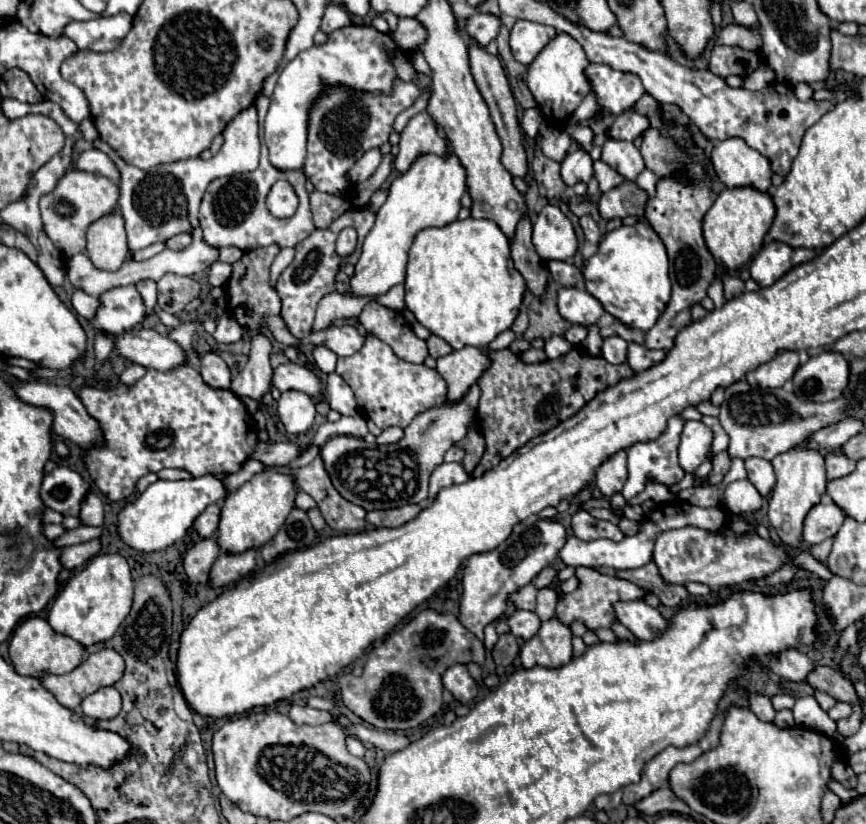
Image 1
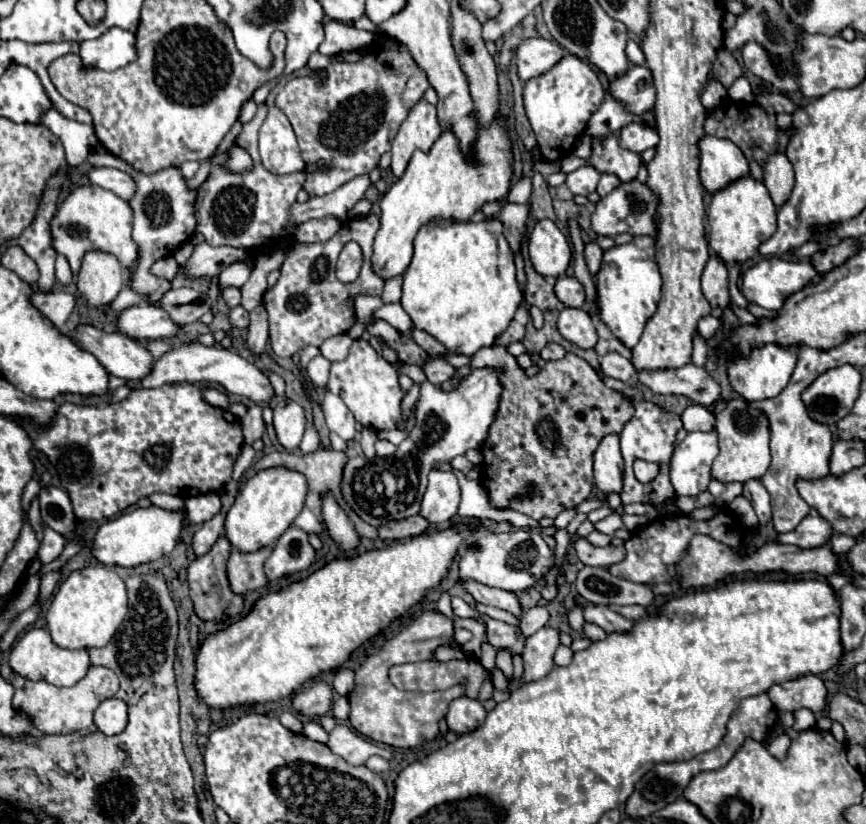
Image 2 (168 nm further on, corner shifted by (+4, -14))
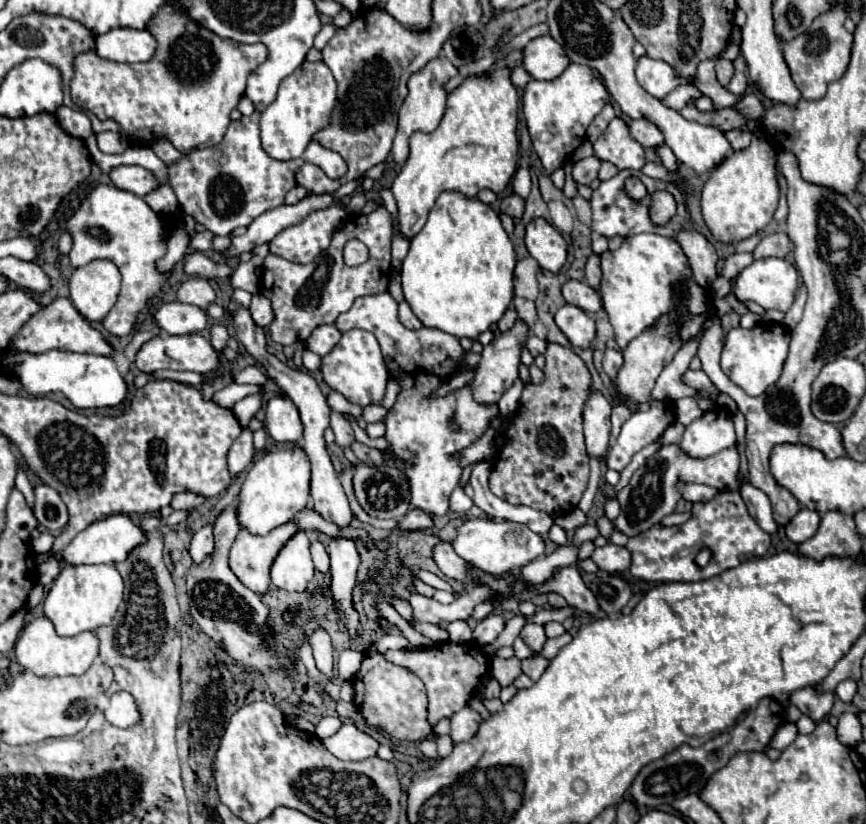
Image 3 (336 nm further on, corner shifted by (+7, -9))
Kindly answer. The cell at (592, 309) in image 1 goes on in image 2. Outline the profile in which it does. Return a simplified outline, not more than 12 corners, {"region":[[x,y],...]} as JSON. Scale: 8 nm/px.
{"region":[[563,308],[557,328],[579,348],[593,348],[597,332],[581,308]]}

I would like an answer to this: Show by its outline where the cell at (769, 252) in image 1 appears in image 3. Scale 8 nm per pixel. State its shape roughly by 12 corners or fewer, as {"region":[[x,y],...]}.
{"region":[[780,257],[756,259],[734,281],[738,301],[788,311],[798,271]]}

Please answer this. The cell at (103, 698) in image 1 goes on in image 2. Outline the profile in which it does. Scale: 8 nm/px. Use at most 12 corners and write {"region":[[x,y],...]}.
{"region":[[119,698],[101,702],[95,724],[107,736],[127,726],[127,704]]}

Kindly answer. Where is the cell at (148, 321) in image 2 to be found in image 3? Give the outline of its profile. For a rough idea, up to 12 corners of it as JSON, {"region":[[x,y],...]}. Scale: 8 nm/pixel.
{"region":[[164,303],[154,323],[170,335],[198,333],[206,311],[186,303]]}

